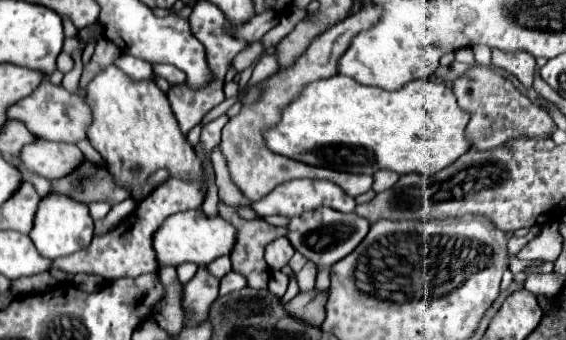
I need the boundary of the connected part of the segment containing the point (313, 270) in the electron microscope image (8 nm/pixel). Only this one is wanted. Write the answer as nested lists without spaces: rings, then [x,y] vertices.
[[[307,262],[307,264],[301,268],[301,272],[297,274],[297,280],[299,280],[301,292],[311,290],[311,288],[315,286],[315,280],[317,280],[317,266],[311,264],[311,262]]]

